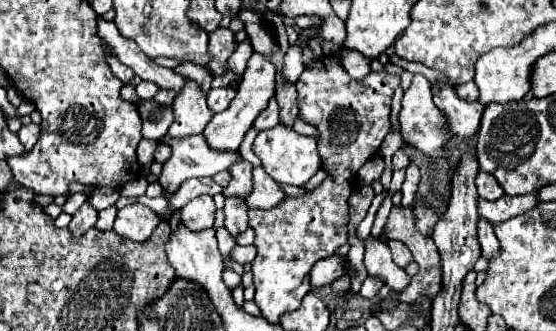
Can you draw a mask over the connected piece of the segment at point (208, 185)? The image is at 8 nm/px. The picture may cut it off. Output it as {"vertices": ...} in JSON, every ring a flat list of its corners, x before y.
{"vertices":[[210,177,208,179,186,179,172,197,168,197,168,205,174,209,181,209,190,199,198,195,216,195,216,193,222,193,222,187,214,183]]}

